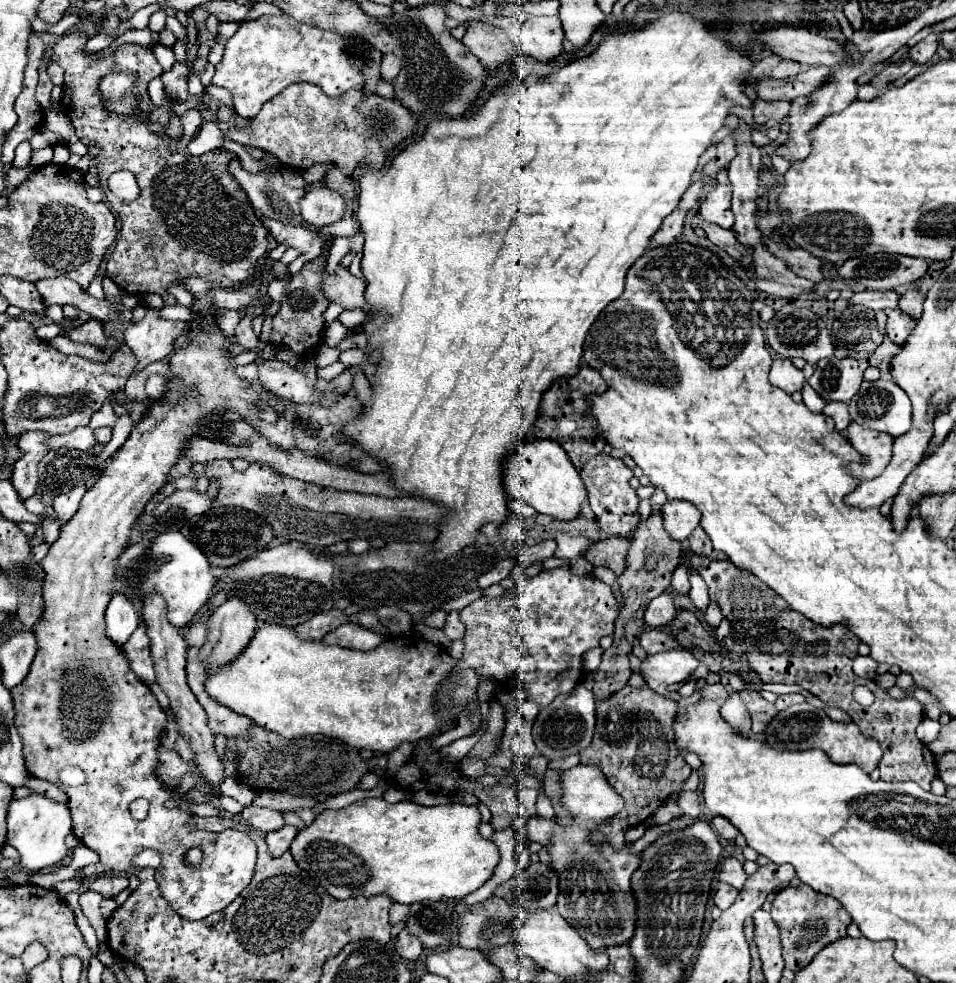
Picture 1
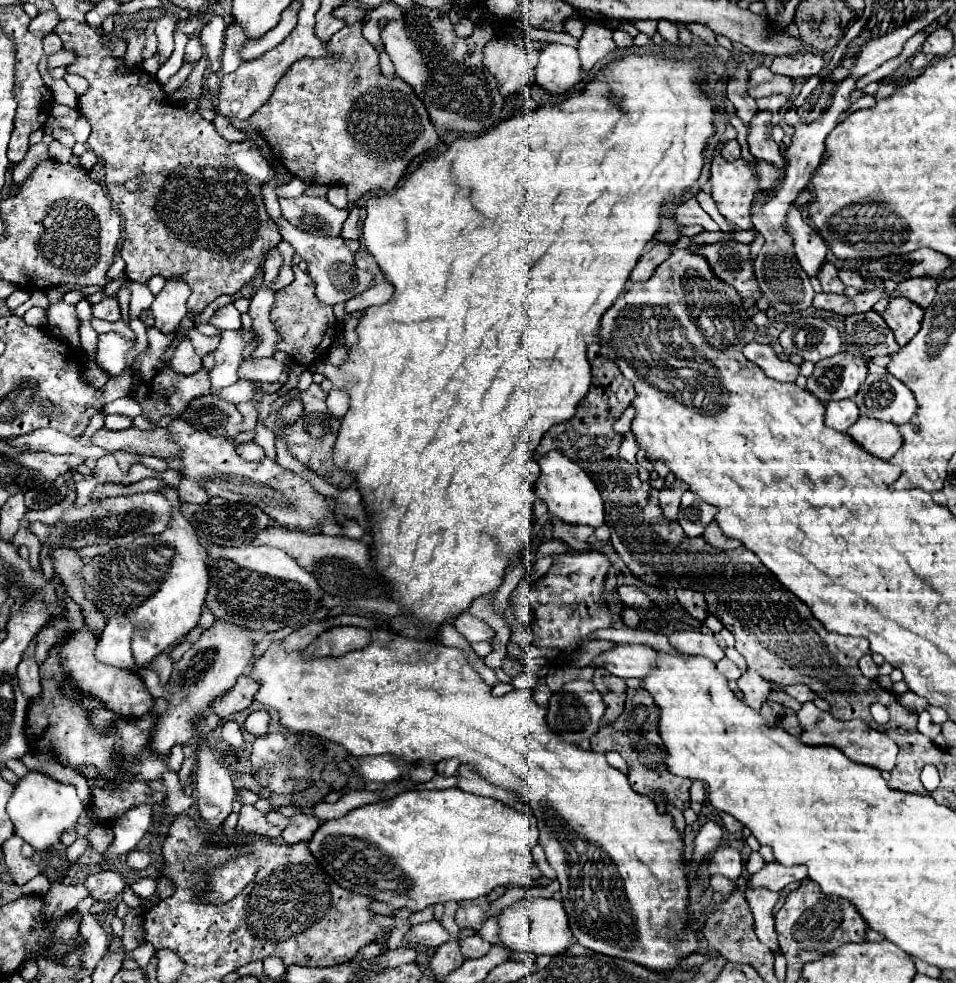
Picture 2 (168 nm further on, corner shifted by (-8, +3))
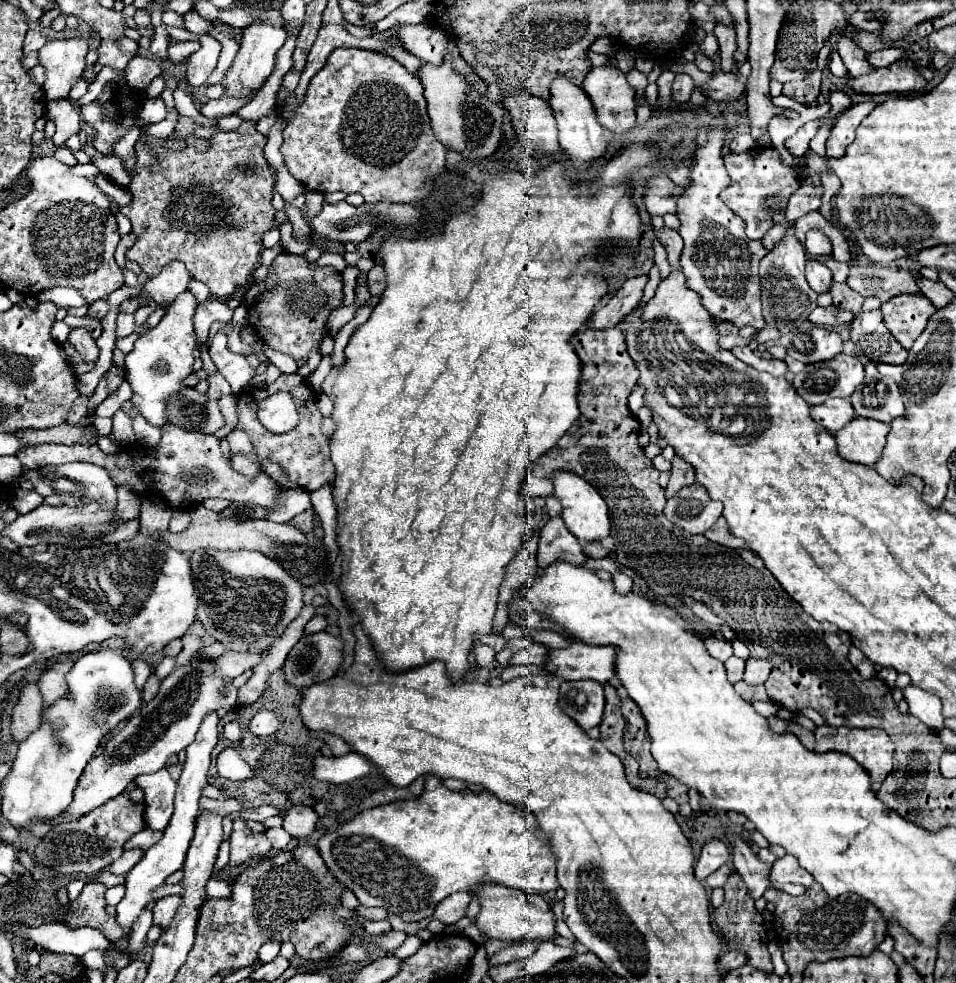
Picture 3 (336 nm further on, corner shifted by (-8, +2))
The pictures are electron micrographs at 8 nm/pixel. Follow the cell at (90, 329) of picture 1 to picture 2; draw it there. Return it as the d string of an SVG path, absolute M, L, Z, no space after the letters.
M105 297L97 305L93 305L93 317L95 319L105 319L105 321L119 321L121 311L119 311L117 297Z

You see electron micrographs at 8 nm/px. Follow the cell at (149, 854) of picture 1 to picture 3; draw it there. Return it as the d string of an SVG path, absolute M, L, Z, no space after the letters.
M131 848L131 850L125 850L107 870L111 872L111 874L117 874L117 876L125 876L141 858L145 856L145 850L141 850L141 848Z

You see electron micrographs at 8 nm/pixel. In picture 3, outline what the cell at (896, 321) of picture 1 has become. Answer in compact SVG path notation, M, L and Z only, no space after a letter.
M901 294L881 304L885 326L907 350L921 336L921 330L925 330L925 322L929 322L933 310L933 304L923 294Z

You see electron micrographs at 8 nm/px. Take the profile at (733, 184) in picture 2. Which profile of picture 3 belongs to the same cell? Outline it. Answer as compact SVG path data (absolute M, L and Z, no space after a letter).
M765 148L765 150L749 150L749 152L741 152L741 154L727 154L723 156L725 160L725 168L729 172L731 184L721 190L721 200L737 214L745 220L747 224L747 234L753 240L761 240L767 230L773 226L773 220L769 218L771 210L763 208L763 200L765 198L779 198L781 208L787 206L787 200L791 198L791 194L795 194L795 190L801 186L801 174L795 172L793 168L785 166L781 162L781 154L775 148Z

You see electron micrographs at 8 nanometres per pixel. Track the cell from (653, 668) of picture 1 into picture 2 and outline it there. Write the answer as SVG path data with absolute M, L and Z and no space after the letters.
M615 645L611 651L601 653L593 659L593 667L605 667L611 675L629 679L645 677L657 663L657 651L649 645Z

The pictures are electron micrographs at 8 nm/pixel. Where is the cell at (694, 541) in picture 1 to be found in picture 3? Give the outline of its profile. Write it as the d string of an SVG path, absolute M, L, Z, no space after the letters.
M719 518L713 528L709 528L709 532L705 532L705 536L715 542L715 544L721 544L721 546L727 546L727 548L745 548L745 540L743 538L737 538L729 532L729 526L725 522L725 518Z

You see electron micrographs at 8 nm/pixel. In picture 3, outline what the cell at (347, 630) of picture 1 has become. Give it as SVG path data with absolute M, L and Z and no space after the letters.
M327 632L305 634L289 652L283 672L285 682L299 690L335 676L343 662L343 642Z

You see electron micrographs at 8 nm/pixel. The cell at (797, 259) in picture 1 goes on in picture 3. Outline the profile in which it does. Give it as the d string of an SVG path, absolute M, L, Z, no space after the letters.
M833 284L831 296L833 296L835 306L839 306L841 310L847 310L847 312L853 312L855 316L861 312L861 306L865 302L865 298L861 294L857 294L855 290L851 290L847 284Z

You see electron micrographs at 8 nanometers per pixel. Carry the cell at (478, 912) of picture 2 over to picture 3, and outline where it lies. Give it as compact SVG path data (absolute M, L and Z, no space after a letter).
M467 892L451 894L449 898L445 898L443 902L437 904L437 908L433 912L433 918L441 920L443 924L455 924L457 920L461 920L465 916L469 900L471 900L471 896Z

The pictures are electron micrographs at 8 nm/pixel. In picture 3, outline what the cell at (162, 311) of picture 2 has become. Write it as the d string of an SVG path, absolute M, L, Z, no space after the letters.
M169 262L163 266L163 270L155 276L149 278L145 284L147 294L155 300L155 304L171 304L181 292L187 290L189 284L189 272L185 270L183 262Z

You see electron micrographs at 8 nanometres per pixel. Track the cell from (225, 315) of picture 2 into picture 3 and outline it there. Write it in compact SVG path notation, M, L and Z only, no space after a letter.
M211 298L203 304L197 306L195 316L193 316L193 324L195 324L195 338L199 344L205 342L205 338L209 336L211 324L213 322L229 322L233 316L233 310L227 308L227 304L223 300Z

